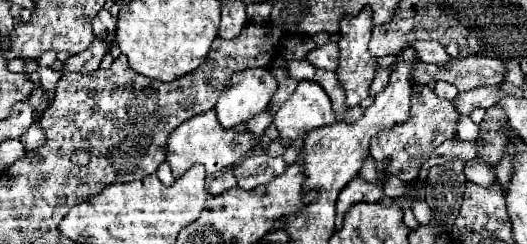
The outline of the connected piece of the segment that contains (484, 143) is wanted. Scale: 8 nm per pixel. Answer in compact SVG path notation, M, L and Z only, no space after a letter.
M492 106L486 110L486 116L480 124L480 136L474 142L476 156L490 166L496 166L506 150L506 138L498 134L498 122L506 122L506 114L502 114L500 106Z

